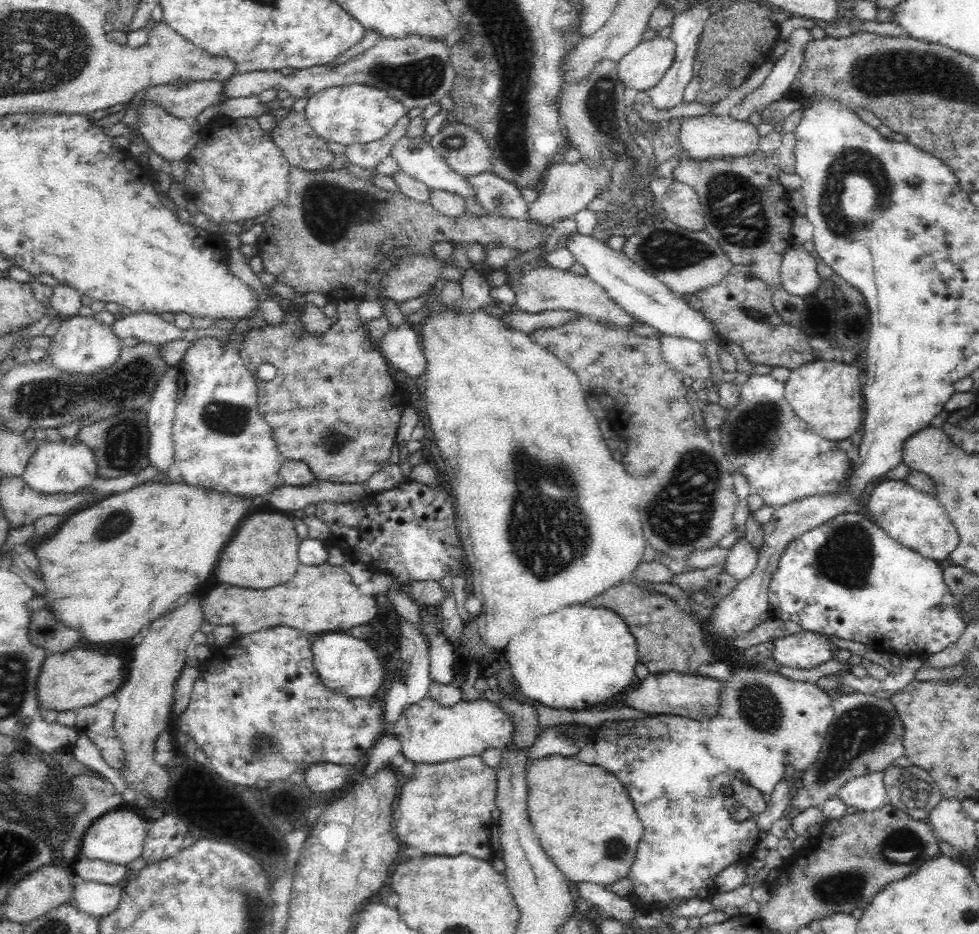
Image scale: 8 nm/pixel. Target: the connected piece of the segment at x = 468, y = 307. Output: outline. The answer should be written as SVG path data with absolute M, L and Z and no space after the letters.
M469 268L462 272L461 283L462 294L455 306L461 308L464 312L472 312L484 306L495 306L498 301L495 301L490 295L491 286L486 281L487 277L484 274L478 273L474 268Z

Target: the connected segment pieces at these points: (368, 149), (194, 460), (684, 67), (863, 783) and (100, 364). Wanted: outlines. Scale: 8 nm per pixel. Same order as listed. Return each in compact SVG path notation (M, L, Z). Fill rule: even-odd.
M404 115L384 138L368 144L354 143L346 147L347 160L366 170L377 170L378 163L391 154L392 147L404 136L408 115Z
M210 336L198 339L191 343L186 351L186 354L184 355L184 358L182 358L182 361L180 362L180 370L178 370L179 378L177 381L179 397L177 400L177 405L175 406L174 423L171 427L171 434L174 442L173 448L175 451L173 458L174 470L179 480L192 487L204 486L204 488L214 489L214 491L218 493L241 497L258 498L258 496L260 496L260 498L266 498L276 487L282 484L280 470L284 459L278 451L276 441L274 441L272 428L264 421L264 418L262 418L262 414L258 409L256 386L258 379L254 378L254 375L252 375L252 373L244 366L237 350L223 350L220 347L220 342L222 342L222 340Z
M694 4L690 10L673 16L669 39L674 43L674 60L672 60L672 65L666 70L662 79L646 92L653 102L654 108L668 110L668 108L674 108L674 106L683 102L686 87L694 78L694 62L699 36L706 20L714 11L713 6L709 6L709 4Z
M873 772L846 781L836 794L849 811L872 812L890 802L885 791L883 772Z
M78 314L62 319L60 328L53 336L52 346L47 352L46 359L66 372L90 374L102 370L104 366L110 366L118 358L122 344L116 335L112 335L110 325L98 323L92 317L82 317Z

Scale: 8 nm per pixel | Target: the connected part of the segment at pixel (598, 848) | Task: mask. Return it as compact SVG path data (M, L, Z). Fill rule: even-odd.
M550 755L531 761L526 767L528 782L528 816L534 826L534 832L544 848L548 858L564 873L566 879L574 882L591 882L606 887L626 877L628 870L635 861L636 846L642 838L642 824L634 812L632 800L628 798L626 788L620 784L616 776L606 772L600 766L588 766L576 760L564 760L562 756ZM556 790L572 790L566 794L568 798L560 798Z

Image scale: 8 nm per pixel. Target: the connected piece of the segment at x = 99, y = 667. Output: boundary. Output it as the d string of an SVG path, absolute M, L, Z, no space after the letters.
M79 644L66 652L44 656L36 680L38 708L58 712L95 705L104 697L115 694L124 684L124 658L115 649L100 649Z

